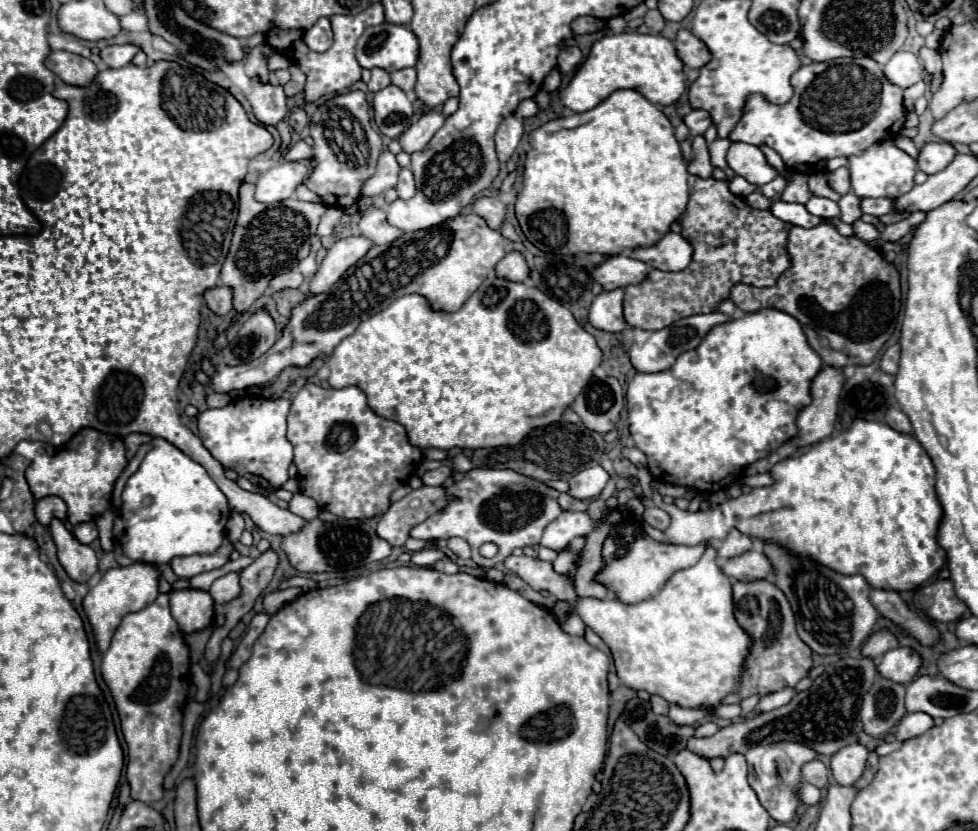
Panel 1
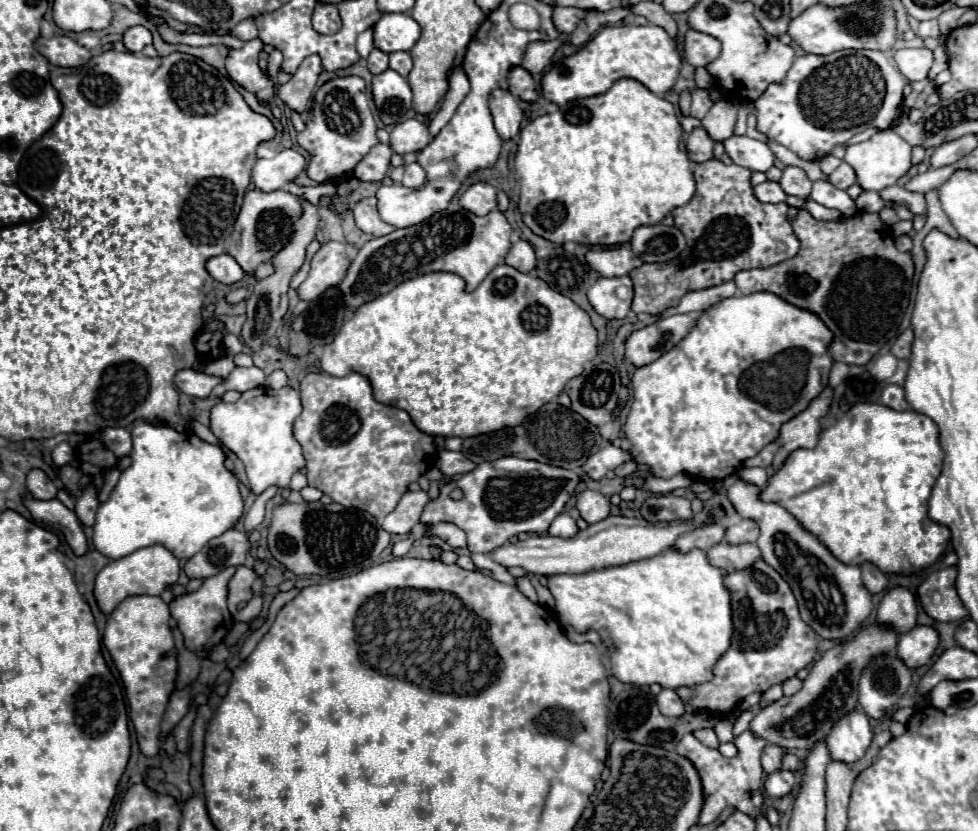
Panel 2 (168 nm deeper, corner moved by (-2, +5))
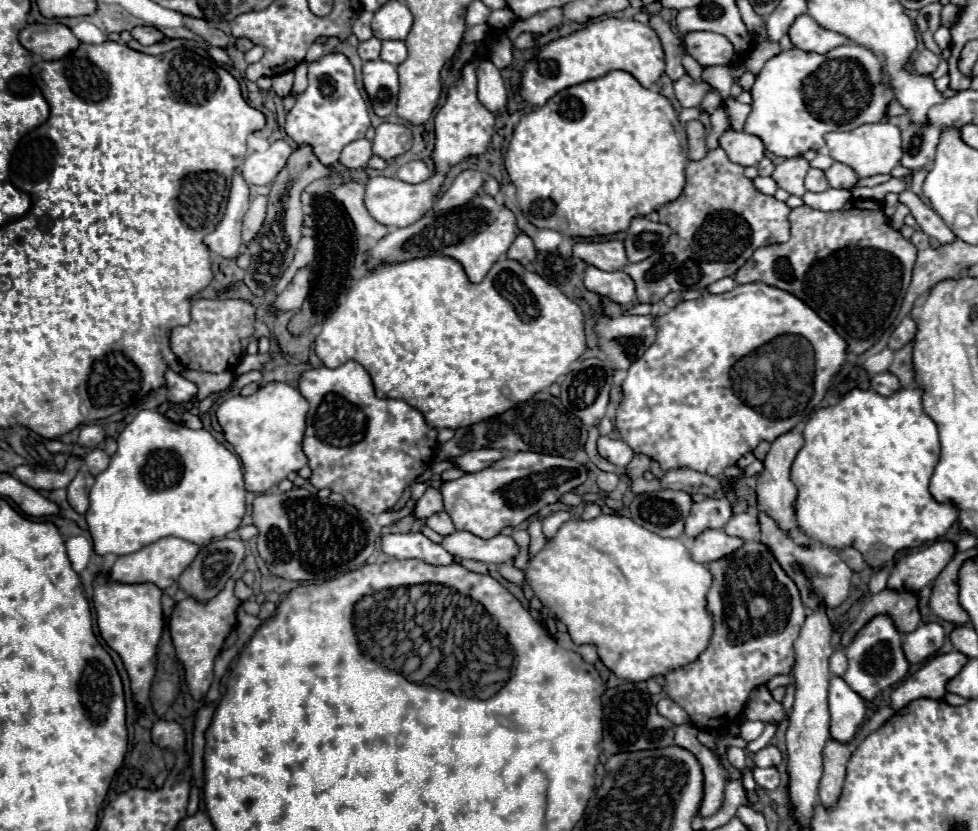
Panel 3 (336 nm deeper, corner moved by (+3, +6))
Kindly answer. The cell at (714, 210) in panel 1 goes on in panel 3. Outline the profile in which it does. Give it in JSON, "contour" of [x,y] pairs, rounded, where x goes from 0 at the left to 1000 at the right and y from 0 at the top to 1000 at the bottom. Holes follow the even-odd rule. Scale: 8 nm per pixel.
{"contour":[[[738,178],[726,181],[722,190],[714,195],[703,195],[699,231],[689,243],[683,243],[673,250],[675,267],[683,270],[689,277],[689,284],[685,286],[681,298],[677,298],[669,308],[652,318],[640,318],[638,323],[638,327],[650,342],[652,363],[671,366],[687,349],[716,349],[722,347],[724,342],[730,342],[736,335],[751,332],[773,298],[785,294],[800,294],[808,286],[806,255],[808,250],[802,243],[796,243],[791,236],[783,236],[775,231],[769,217],[761,212],[761,202],[746,195]]]}

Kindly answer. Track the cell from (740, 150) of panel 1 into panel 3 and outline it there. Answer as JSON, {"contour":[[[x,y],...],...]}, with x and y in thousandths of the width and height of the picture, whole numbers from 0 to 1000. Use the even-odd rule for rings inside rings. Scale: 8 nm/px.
{"contour":[[[742,156],[736,164],[736,176],[744,185],[744,190],[757,200],[775,200],[777,193],[781,190],[779,168],[775,168],[775,164],[763,161],[763,159]]]}

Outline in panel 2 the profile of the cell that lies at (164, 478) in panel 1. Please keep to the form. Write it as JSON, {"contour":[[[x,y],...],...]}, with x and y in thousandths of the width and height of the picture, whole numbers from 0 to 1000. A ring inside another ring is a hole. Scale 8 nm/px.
{"contour":[[[140,507],[134,516],[136,540],[134,540],[134,560],[124,567],[124,574],[113,591],[111,600],[105,603],[97,620],[95,632],[95,656],[101,665],[111,673],[124,673],[134,668],[140,661],[154,656],[169,656],[183,673],[193,673],[212,651],[228,644],[232,637],[238,637],[248,620],[248,598],[244,591],[244,576],[238,567],[230,562],[230,543],[224,535],[216,535],[201,526],[197,519],[181,519],[167,509],[150,509]]]}

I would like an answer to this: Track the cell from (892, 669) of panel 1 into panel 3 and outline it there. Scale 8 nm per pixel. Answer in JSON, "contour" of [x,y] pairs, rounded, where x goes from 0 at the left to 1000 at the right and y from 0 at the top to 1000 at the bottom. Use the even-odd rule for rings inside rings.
{"contour":[[[951,748],[951,751],[941,751],[935,761],[926,763],[922,780],[930,799],[941,799],[953,787],[957,787],[963,775],[965,775],[965,756],[957,748]]]}

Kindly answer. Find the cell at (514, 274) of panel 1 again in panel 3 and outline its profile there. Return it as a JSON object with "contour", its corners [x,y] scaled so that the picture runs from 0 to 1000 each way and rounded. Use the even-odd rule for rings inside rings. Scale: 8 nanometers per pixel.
{"contour":[[[530,282],[528,289],[524,291],[524,296],[519,298],[517,308],[519,308],[521,313],[532,315],[534,320],[540,320],[540,318],[548,310],[548,298],[546,298],[546,294],[544,294],[544,286],[538,284],[538,282]]]}

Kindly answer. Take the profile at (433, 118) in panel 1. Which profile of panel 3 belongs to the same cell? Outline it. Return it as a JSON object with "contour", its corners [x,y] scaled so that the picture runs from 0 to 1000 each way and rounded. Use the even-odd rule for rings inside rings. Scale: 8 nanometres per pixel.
{"contour":[[[393,147],[384,154],[384,166],[380,168],[380,183],[393,193],[405,190],[421,178],[421,156],[415,149]]]}

